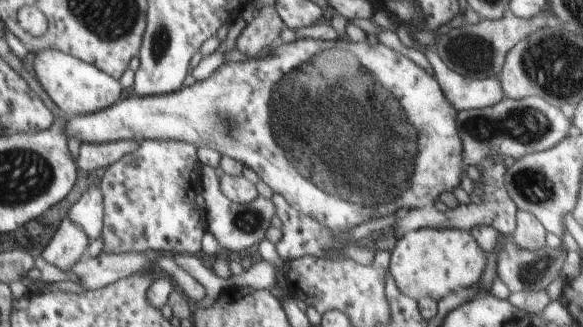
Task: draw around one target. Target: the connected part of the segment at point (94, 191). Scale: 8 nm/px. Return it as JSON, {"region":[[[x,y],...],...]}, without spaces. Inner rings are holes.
{"region":[[[99,185],[87,187],[81,199],[69,209],[67,217],[87,233],[90,241],[97,240],[103,230],[105,218],[101,187]]]}

